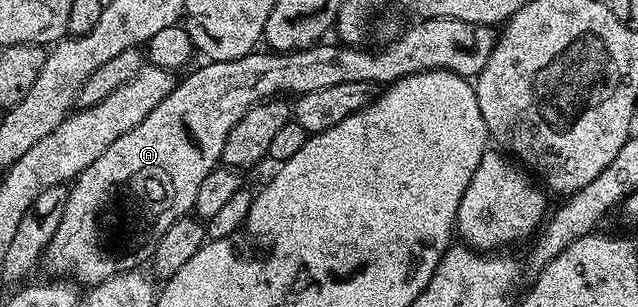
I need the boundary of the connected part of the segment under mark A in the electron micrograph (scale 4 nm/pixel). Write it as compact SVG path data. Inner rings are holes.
M428 17L416 20L414 23L416 25L409 26L400 37L393 38L388 45L383 45L380 49L375 49L376 47L356 47L342 43L334 43L335 45L316 43L307 49L262 51L263 53L252 51L246 53L241 59L203 63L200 69L193 70L184 81L182 78L176 84L175 90L169 95L165 95L165 99L161 103L157 103L157 107L153 107L153 111L149 111L149 115L145 115L145 119L141 119L141 123L137 123L137 127L133 127L133 131L125 131L125 135L121 135L121 139L113 139L113 143L109 143L109 147L105 147L105 151L101 151L101 155L97 155L97 159L93 159L93 163L89 163L89 167L85 167L85 171L81 171L78 177L70 182L67 189L67 202L61 215L61 223L57 223L57 231L53 231L53 239L47 244L45 265L47 261L47 269L51 272L48 274L54 275L59 279L70 279L83 287L92 287L101 284L103 280L107 280L118 273L138 270L143 265L141 264L142 261L150 262L155 248L159 246L159 240L165 235L165 231L169 231L169 227L173 227L173 223L177 223L177 219L188 216L194 210L197 190L200 189L205 175L209 175L209 171L213 171L222 162L225 139L229 139L229 131L233 131L235 124L253 106L258 105L264 99L275 99L280 95L287 95L283 93L292 92L291 94L298 95L309 91L321 91L321 87L337 87L337 83L371 83L375 87L386 87L395 81L400 81L403 77L408 77L414 73L424 73L430 69L444 69L450 73L474 79L483 70L485 63L489 63L489 55L493 55L497 33L492 26L482 25L481 23L465 23L461 19L449 19L448 17Z

